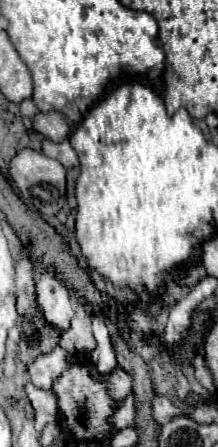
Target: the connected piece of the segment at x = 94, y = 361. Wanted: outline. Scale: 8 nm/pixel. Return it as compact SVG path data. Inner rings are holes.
M99 314L95 315L95 324L92 326L97 348L91 353L90 364L95 372L109 375L117 367L115 353L112 348L109 330L105 320Z

